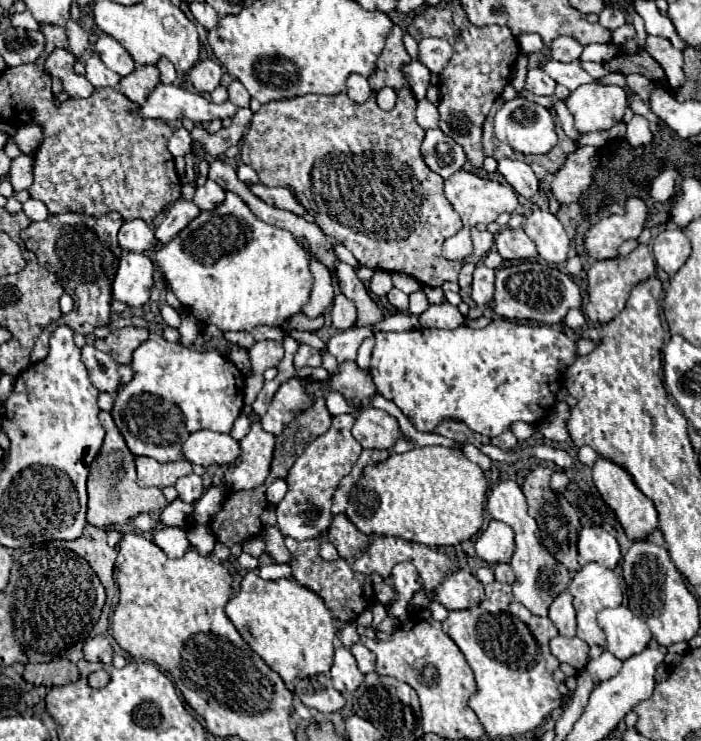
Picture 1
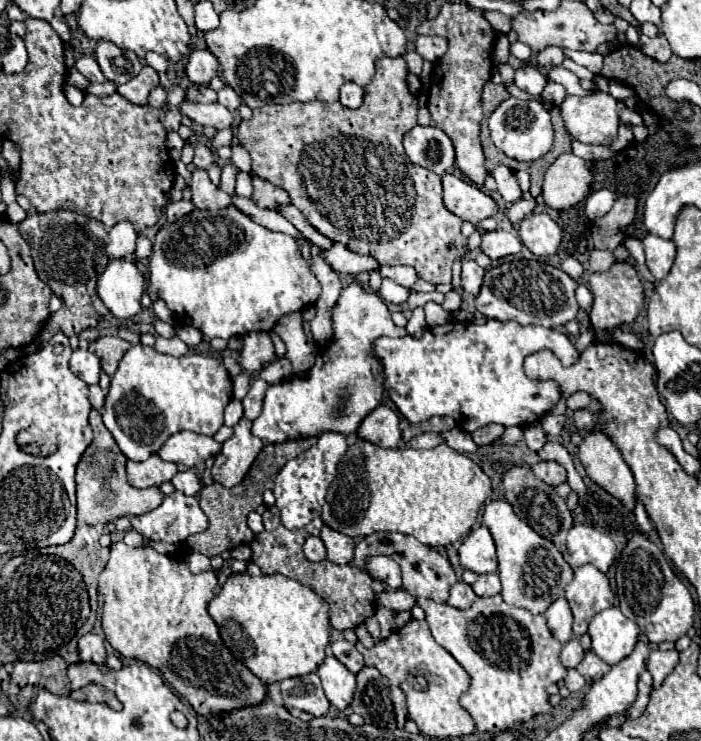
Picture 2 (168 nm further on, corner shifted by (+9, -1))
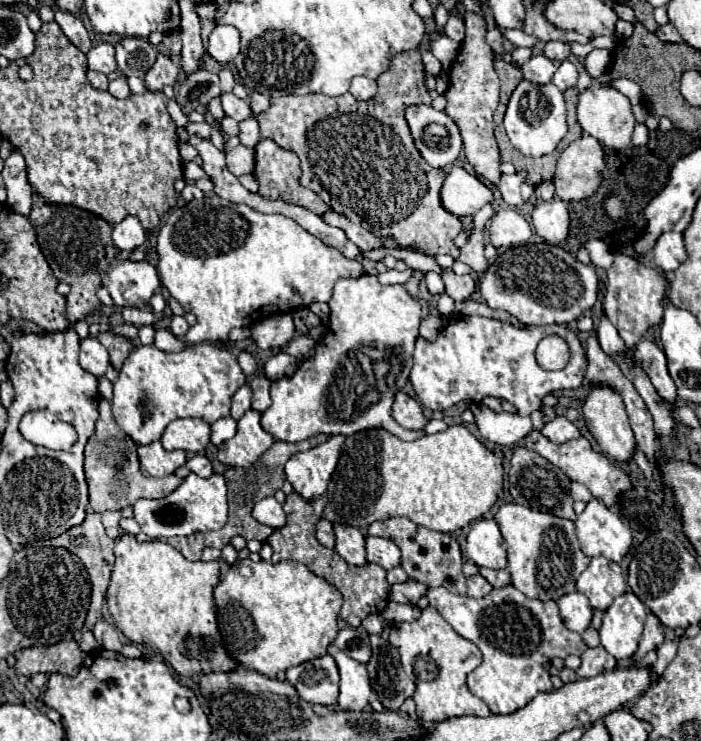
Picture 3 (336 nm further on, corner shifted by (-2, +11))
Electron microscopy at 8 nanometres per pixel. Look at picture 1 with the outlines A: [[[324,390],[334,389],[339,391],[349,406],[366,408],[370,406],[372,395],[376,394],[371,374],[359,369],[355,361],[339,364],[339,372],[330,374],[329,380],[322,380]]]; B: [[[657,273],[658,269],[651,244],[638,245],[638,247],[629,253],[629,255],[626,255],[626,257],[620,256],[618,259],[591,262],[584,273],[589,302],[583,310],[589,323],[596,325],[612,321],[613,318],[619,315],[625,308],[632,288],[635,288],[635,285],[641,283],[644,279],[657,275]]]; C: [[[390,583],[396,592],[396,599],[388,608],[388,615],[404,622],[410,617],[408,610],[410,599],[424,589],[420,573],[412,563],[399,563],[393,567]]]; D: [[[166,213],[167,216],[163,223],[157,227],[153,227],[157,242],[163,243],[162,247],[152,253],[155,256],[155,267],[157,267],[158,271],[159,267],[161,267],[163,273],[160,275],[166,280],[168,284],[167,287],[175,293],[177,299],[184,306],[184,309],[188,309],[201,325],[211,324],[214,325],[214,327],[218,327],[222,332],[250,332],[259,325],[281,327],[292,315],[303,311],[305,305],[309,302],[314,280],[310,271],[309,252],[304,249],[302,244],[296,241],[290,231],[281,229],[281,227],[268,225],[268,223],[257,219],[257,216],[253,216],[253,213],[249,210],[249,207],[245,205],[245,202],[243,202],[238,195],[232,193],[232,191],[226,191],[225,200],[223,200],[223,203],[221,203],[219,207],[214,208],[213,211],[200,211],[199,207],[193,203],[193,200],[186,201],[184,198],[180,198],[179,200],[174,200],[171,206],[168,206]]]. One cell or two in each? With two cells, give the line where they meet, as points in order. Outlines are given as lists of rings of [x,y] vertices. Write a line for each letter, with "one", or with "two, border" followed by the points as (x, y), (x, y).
A: one
B: one
C: one
D: two, border (200, 212), (168, 242), (163, 244)

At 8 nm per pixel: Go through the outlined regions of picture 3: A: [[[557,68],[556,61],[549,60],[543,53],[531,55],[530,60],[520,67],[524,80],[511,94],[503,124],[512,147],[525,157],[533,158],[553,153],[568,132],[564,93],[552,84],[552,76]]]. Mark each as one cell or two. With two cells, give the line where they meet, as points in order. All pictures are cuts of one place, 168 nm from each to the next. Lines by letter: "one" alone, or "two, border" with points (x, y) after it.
A: two, border (524, 79), (540, 84), (551, 83)

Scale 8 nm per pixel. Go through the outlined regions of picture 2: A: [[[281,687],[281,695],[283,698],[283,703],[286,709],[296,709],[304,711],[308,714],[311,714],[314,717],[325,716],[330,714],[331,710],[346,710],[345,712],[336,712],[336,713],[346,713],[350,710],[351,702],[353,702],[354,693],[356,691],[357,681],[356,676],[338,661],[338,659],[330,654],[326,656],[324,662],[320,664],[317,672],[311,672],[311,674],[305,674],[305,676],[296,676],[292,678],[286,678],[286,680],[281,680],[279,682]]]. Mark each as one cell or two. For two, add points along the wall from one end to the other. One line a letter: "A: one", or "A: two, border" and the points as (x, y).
A: two, border (316, 672), (325, 697), (332, 709)

